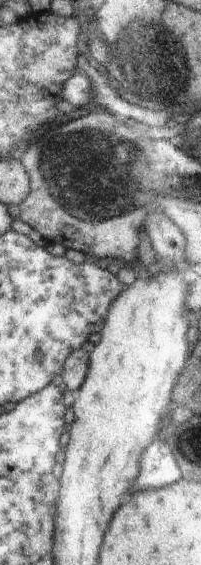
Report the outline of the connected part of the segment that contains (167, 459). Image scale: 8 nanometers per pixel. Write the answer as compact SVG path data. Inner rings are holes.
M163 441L151 443L139 457L139 473L135 477L136 491L153 491L181 479L179 465Z

